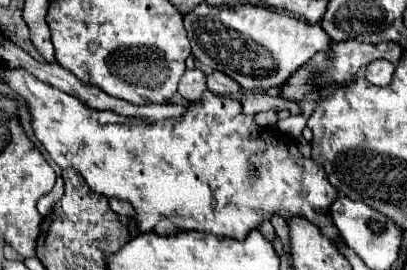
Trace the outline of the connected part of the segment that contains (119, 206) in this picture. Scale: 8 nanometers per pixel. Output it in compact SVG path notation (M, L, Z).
M110 198L110 208L112 208L116 214L120 214L120 216L128 216L128 218L134 218L134 216L136 216L136 214L134 214L134 208L132 208L128 202L118 200L118 198Z

